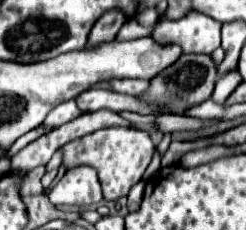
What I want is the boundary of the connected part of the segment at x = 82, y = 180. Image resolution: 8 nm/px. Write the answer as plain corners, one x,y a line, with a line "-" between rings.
90,167
68,169
48,193
52,205
76,205
86,207
102,201
102,189
98,175

